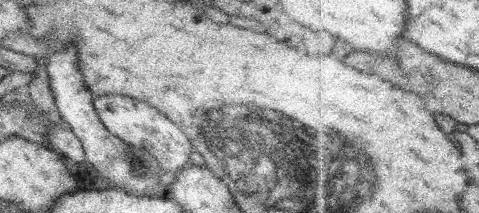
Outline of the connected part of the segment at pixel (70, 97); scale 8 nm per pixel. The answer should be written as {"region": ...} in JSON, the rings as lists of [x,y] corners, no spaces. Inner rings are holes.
{"region":[[[68,45],[68,47],[62,47],[56,55],[52,55],[52,57],[48,55],[46,65],[49,89],[57,111],[65,126],[80,140],[85,153],[86,165],[91,165],[90,167],[98,171],[100,177],[106,177],[110,181],[110,185],[120,187],[127,194],[146,196],[154,189],[161,191],[162,188],[157,186],[156,182],[160,179],[162,171],[156,159],[141,147],[128,145],[125,141],[112,135],[99,120],[94,97],[83,84],[80,69],[76,69],[78,65],[76,65],[74,47]],[[148,189],[152,189],[152,191],[148,191]]]}

